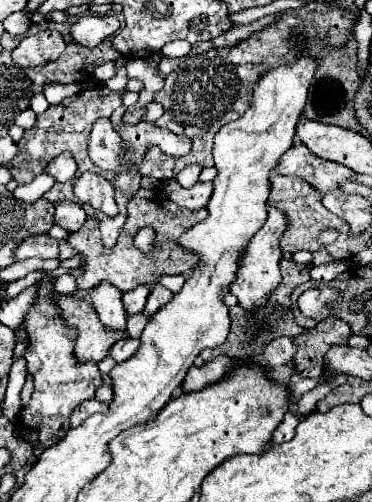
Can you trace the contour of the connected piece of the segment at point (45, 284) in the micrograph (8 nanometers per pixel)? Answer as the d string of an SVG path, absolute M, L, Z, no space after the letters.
M46 275L40 281L38 295L36 295L32 309L24 317L26 327L28 327L28 335L30 335L30 343L28 343L24 359L28 361L28 373L34 375L34 387L36 389L34 389L30 403L20 411L20 423L24 423L26 427L40 429L40 443L34 447L36 455L42 449L58 443L66 435L66 431L70 427L70 421L68 421L70 413L82 401L92 399L96 389L102 383L98 363L92 363L92 361L84 363L84 365L76 363L72 353L74 353L77 331L70 329L66 325L66 321L56 315L56 309L52 305L54 299L50 299L52 291L54 291L52 277Z

